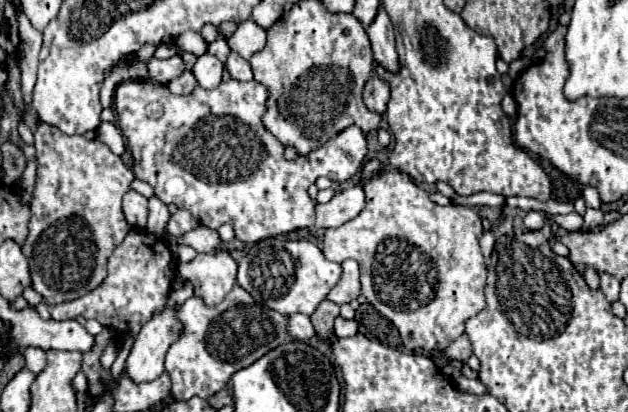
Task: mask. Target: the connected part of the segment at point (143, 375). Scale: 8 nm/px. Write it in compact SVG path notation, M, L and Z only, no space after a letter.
M166 307L158 313L154 313L152 319L138 333L138 339L134 341L130 355L126 359L126 371L128 371L130 379L136 383L144 383L144 381L154 381L156 377L160 377L164 373L166 351L170 349L174 339L178 339L178 335L182 335L182 321L178 319L178 309Z

